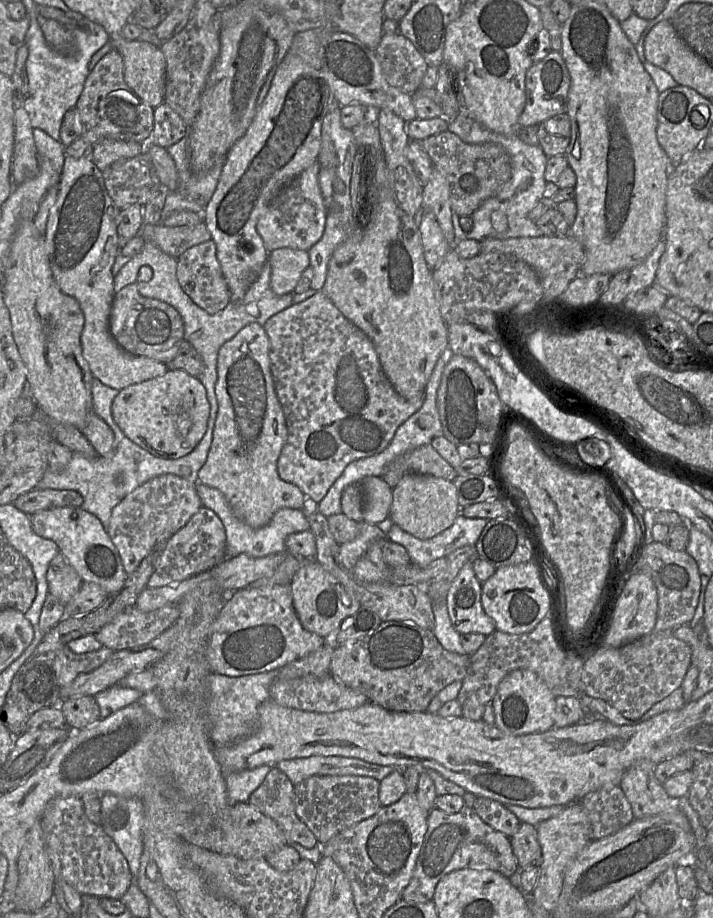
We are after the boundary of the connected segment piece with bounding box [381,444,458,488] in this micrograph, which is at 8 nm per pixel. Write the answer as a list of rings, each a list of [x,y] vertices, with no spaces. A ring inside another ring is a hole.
[[[430,444],[394,458],[385,466],[381,477],[391,488],[394,488],[407,474],[431,475],[449,481],[453,481],[458,475],[457,470]]]

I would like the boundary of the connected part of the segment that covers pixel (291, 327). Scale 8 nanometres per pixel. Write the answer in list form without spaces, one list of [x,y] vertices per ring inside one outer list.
[[[322,291],[316,292],[308,299],[295,303],[271,316],[264,323],[263,328],[269,338],[270,368],[287,428],[287,439],[278,458],[277,471],[281,479],[296,485],[308,499],[311,499],[314,503],[319,503],[349,463],[379,454],[387,448],[398,427],[421,408],[425,392],[421,397],[414,399],[406,399],[401,396],[384,374],[378,354],[370,338],[345,318]]]

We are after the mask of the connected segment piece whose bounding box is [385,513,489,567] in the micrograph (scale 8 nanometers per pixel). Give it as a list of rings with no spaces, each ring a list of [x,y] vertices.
[[[458,513],[447,529],[429,539],[419,539],[397,525],[386,527],[386,538],[407,549],[411,562],[427,567],[433,560],[446,557],[463,546],[474,546],[489,520],[468,518]]]

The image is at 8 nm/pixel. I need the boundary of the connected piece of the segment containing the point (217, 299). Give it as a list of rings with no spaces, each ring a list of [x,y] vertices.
[[[212,240],[191,247],[177,259],[176,276],[186,295],[209,314],[224,310],[230,303],[230,292]]]

